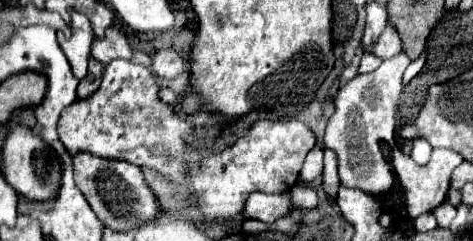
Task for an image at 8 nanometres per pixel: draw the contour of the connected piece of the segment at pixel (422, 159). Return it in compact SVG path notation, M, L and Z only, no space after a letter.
M423 136L413 138L413 152L411 152L411 156L417 160L417 164L427 164L429 154L431 154L431 144Z

